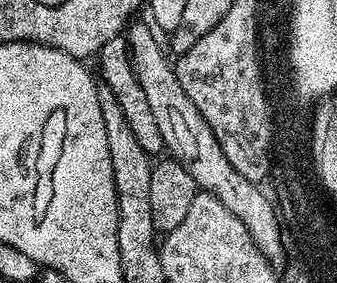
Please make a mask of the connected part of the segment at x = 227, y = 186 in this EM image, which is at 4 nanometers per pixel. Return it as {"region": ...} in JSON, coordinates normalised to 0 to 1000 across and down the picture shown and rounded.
{"region":[[[389,71],[368,127],[374,155],[386,166],[386,219],[404,251],[404,279],[415,307],[427,307],[439,378],[451,378],[451,406],[475,449],[475,477],[487,477],[487,505],[496,519],[528,512],[513,551],[552,594],[558,618],[570,618],[591,671],[653,703],[653,717],[665,717],[665,731],[677,731],[677,746],[688,746],[700,774],[712,774],[712,788],[736,802],[760,873],[801,919],[801,933],[834,940],[834,922],[849,908],[849,866],[837,855],[843,795],[816,714],[798,693],[789,700],[774,650],[724,633],[724,618],[712,618],[712,604],[688,590],[629,449],[617,449],[605,406],[582,392],[582,364],[570,364],[570,350],[546,336],[546,307],[534,307],[534,279],[516,261],[510,216],[481,191],[481,173],[457,134],[460,106],[433,74],[436,92],[409,71]]]}

